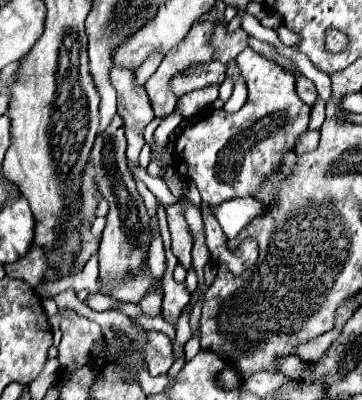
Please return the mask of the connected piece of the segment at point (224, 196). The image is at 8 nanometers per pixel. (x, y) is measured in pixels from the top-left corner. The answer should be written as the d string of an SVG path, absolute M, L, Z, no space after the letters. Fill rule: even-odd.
M245 49L239 53L237 65L249 87L247 103L237 113L211 111L205 119L185 127L173 151L179 177L193 181L201 193L201 214L211 260L224 264L229 273L251 269L258 259L258 244L248 237L248 242L242 242L236 251L228 249L226 236L211 209L237 197L255 197L255 189L275 173L279 157L297 147L301 133L307 131L311 113L311 107L299 99L291 73L273 61L263 59L253 49Z

